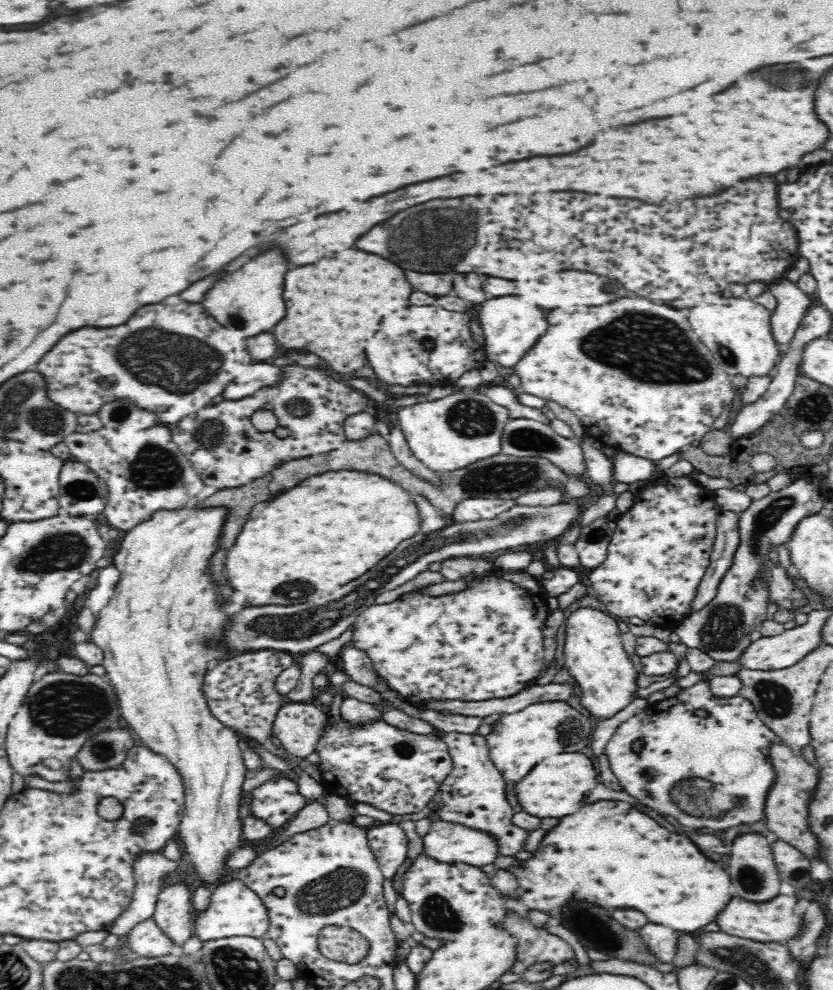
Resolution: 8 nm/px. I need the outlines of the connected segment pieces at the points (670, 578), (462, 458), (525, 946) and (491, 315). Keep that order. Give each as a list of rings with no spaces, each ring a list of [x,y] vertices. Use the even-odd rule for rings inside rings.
[[[665,474],[658,475],[658,477],[650,478],[645,482],[645,486],[636,490],[634,495],[634,505],[628,509],[625,514],[620,514],[614,521],[616,528],[612,531],[610,542],[608,543],[608,552],[606,558],[602,561],[601,565],[596,568],[591,568],[588,574],[588,582],[590,586],[590,594],[596,596],[600,602],[606,604],[606,608],[611,612],[612,616],[617,619],[630,618],[637,616],[652,625],[662,625],[668,618],[670,620],[683,620],[686,614],[689,614],[690,605],[695,599],[699,583],[703,579],[704,574],[710,566],[710,554],[713,552],[713,544],[715,536],[717,535],[717,519],[719,517],[719,505],[714,498],[714,493],[711,490],[700,487],[696,480],[690,479],[688,476],[667,476]]]
[[[467,390],[458,394],[444,396],[434,402],[424,402],[401,408],[400,428],[410,446],[413,455],[430,470],[442,474],[454,472],[474,464],[477,460],[484,460],[501,453],[503,433],[510,419],[509,410],[495,404],[488,396],[477,390]]]
[[[507,910],[507,916],[500,925],[520,939],[518,960],[512,968],[515,974],[522,974],[534,963],[552,961],[559,964],[574,959],[573,948],[566,940],[536,927],[527,917],[522,918],[516,912]]]
[[[516,296],[494,298],[488,302],[482,302],[480,310],[478,310],[478,322],[484,332],[482,345],[488,361],[497,362],[504,368],[512,369],[524,358],[524,354],[528,350],[532,350],[536,346],[540,336],[546,334],[546,330],[548,330],[544,312]]]

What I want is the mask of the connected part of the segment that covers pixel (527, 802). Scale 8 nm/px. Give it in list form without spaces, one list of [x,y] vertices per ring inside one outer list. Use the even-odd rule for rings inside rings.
[[[582,752],[556,754],[536,764],[524,780],[520,780],[518,784],[515,783],[515,791],[526,812],[536,814],[540,818],[556,818],[562,822],[566,816],[576,814],[580,808],[601,802],[601,800],[587,801],[588,794],[598,784],[596,778],[598,778],[598,772],[594,768],[594,762],[586,754]]]

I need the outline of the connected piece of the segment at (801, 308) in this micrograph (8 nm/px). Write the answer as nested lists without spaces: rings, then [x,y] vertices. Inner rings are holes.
[[[787,278],[770,283],[769,290],[777,300],[776,308],[771,313],[771,335],[775,344],[785,347],[792,342],[810,306],[810,298],[797,283]]]

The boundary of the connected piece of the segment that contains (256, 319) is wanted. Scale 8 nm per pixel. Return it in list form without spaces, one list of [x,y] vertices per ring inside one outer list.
[[[260,256],[260,260],[250,260],[228,280],[216,284],[216,288],[204,298],[204,308],[226,328],[238,330],[242,338],[258,336],[262,332],[272,330],[280,320],[284,320],[284,298],[282,298],[282,282],[284,282],[284,260],[280,256]]]

